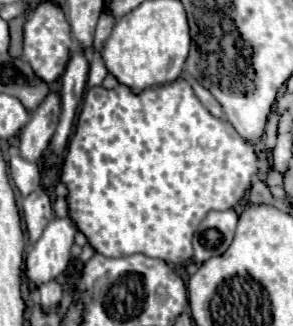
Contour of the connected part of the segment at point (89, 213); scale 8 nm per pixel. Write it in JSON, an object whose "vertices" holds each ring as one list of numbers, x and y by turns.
{"vertices":[[179,78,179,80,169,82,169,84,145,88,139,94,135,94,125,84,117,84,111,90,107,90,103,86,87,88,85,100,83,100,83,106,81,106,81,114,79,114,79,120,77,120,77,130,75,130,75,136,71,138,69,146,67,146,67,154,65,154,65,160,63,160,63,166,61,166,59,180,69,190,69,194,67,194,69,218,85,234,87,242,99,254,109,256,109,258,117,258,117,256,129,256,129,254,139,252,139,254,145,254,145,256,151,256,151,258,161,258,167,264,183,264,183,262,193,258,191,238,193,238,193,232,199,226,199,222,207,216,209,210,233,208,243,198,243,194,249,190,251,176,255,172,257,172,257,156,255,156,253,146,245,144,245,140,241,140,241,136,237,136,235,128,227,120,217,120,215,116,211,116,209,110,197,100,191,84,185,78]]}

